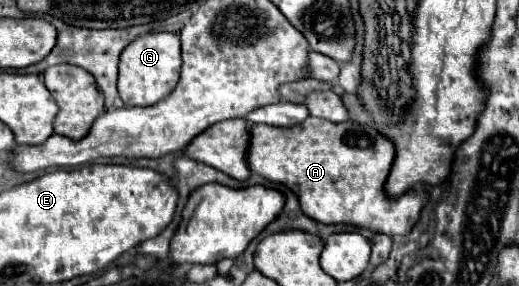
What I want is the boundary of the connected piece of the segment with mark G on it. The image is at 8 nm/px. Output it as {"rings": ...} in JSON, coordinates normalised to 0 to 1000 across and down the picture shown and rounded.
{"rings":[[[283,115],[249,150],[229,206],[229,339],[245,374],[295,367],[329,332],[345,283],[349,185],[337,115]]]}

